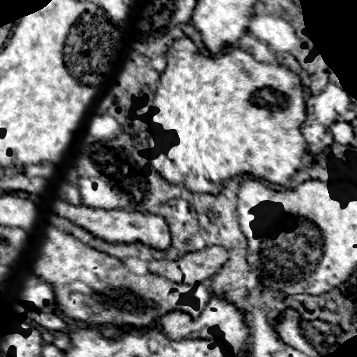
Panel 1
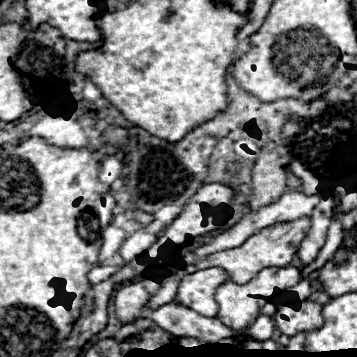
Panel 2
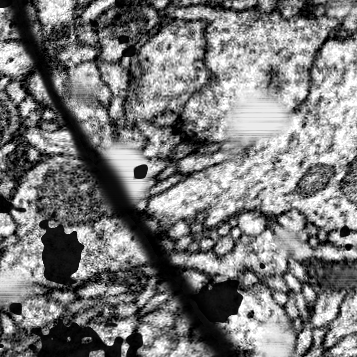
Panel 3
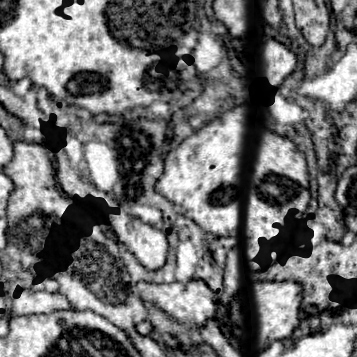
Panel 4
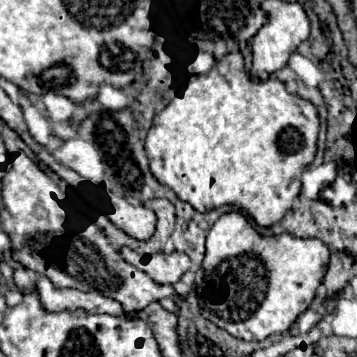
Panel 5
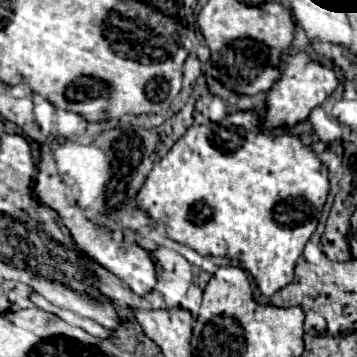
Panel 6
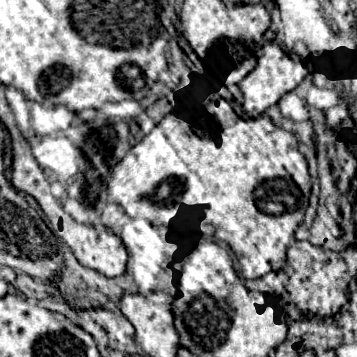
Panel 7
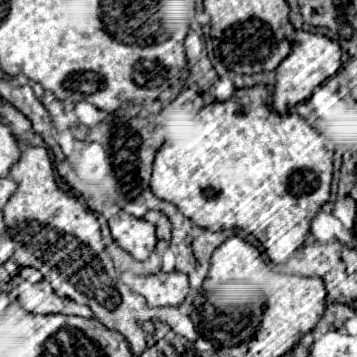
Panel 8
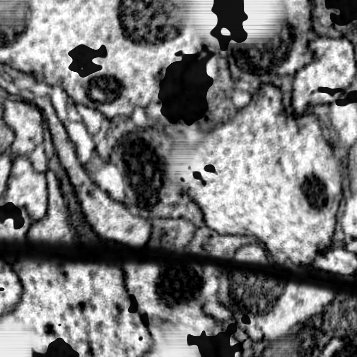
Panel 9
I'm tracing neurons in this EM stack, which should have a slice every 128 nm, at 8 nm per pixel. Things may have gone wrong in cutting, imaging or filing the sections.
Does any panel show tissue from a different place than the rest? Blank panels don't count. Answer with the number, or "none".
3

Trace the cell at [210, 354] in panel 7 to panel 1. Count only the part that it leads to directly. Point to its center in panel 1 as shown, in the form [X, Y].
[304, 242]

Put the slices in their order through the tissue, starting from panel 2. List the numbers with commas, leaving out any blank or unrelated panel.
2, 9, 1, 5, 8, 4, 6, 7

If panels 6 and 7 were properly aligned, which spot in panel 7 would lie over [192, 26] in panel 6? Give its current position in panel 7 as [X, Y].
[179, 15]

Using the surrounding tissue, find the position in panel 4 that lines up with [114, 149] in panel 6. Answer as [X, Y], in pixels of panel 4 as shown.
[110, 147]

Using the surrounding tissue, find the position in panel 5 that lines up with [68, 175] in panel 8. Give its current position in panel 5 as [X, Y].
[45, 173]

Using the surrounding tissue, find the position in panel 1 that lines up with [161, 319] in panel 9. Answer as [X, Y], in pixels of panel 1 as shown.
[237, 320]

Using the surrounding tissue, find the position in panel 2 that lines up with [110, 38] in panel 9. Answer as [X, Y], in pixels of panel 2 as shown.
[46, 228]

